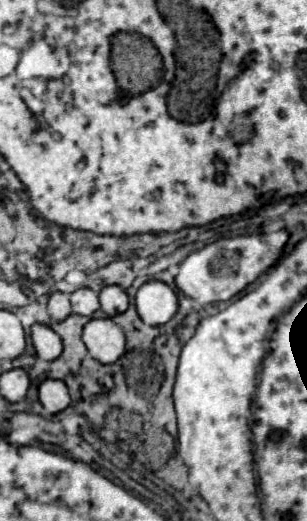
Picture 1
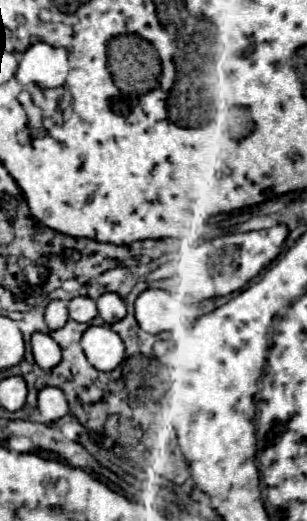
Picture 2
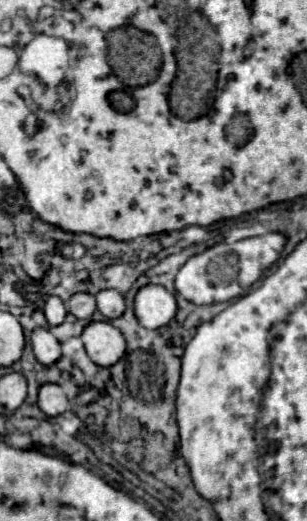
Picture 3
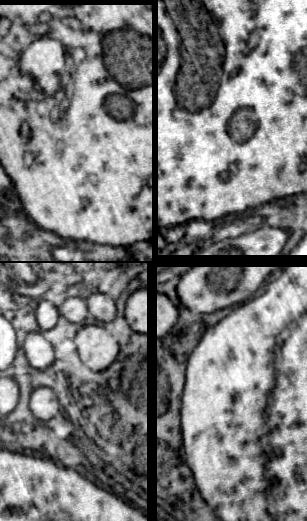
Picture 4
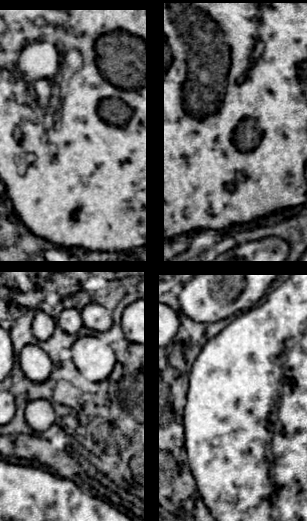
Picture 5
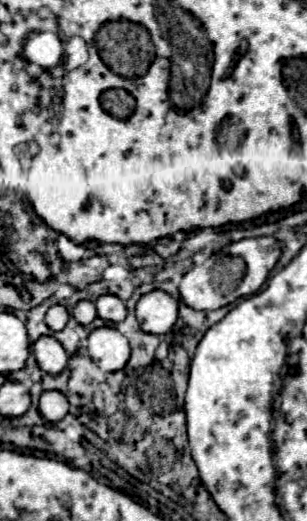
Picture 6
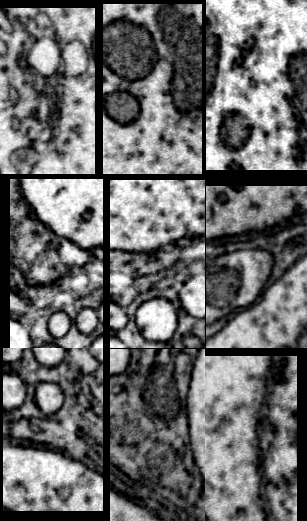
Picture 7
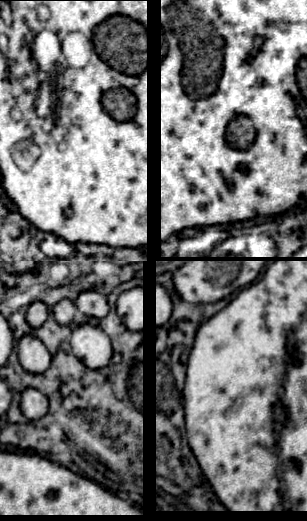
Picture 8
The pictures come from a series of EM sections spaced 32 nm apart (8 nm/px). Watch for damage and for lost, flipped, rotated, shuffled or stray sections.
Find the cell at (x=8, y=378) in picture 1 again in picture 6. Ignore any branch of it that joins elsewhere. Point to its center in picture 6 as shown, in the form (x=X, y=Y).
(x=14, y=401)

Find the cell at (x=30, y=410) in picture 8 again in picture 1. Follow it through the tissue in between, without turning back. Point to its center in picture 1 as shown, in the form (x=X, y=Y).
(x=54, y=395)

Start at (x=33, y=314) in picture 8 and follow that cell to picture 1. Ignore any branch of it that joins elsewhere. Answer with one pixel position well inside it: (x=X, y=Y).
(x=59, y=308)

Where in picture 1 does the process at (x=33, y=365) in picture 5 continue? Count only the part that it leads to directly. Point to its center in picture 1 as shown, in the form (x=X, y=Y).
(x=48, y=345)

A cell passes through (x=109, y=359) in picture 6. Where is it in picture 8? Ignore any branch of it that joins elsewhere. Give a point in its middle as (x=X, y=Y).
(x=91, y=344)

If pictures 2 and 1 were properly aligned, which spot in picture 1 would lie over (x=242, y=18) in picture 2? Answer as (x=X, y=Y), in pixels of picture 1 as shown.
(x=244, y=24)

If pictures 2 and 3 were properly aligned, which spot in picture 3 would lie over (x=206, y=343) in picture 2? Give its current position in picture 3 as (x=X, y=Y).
(x=206, y=349)

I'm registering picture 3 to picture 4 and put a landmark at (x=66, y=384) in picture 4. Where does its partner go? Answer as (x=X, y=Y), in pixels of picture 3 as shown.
(x=73, y=382)

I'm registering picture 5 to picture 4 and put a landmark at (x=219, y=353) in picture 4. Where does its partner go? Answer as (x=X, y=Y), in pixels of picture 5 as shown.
(x=221, y=361)

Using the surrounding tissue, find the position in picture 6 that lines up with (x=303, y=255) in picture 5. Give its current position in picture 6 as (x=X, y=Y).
(x=299, y=252)

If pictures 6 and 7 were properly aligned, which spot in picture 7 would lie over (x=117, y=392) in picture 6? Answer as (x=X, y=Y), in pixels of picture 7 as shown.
(x=118, y=393)

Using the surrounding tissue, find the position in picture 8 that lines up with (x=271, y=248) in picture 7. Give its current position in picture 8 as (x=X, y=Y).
(x=278, y=232)

